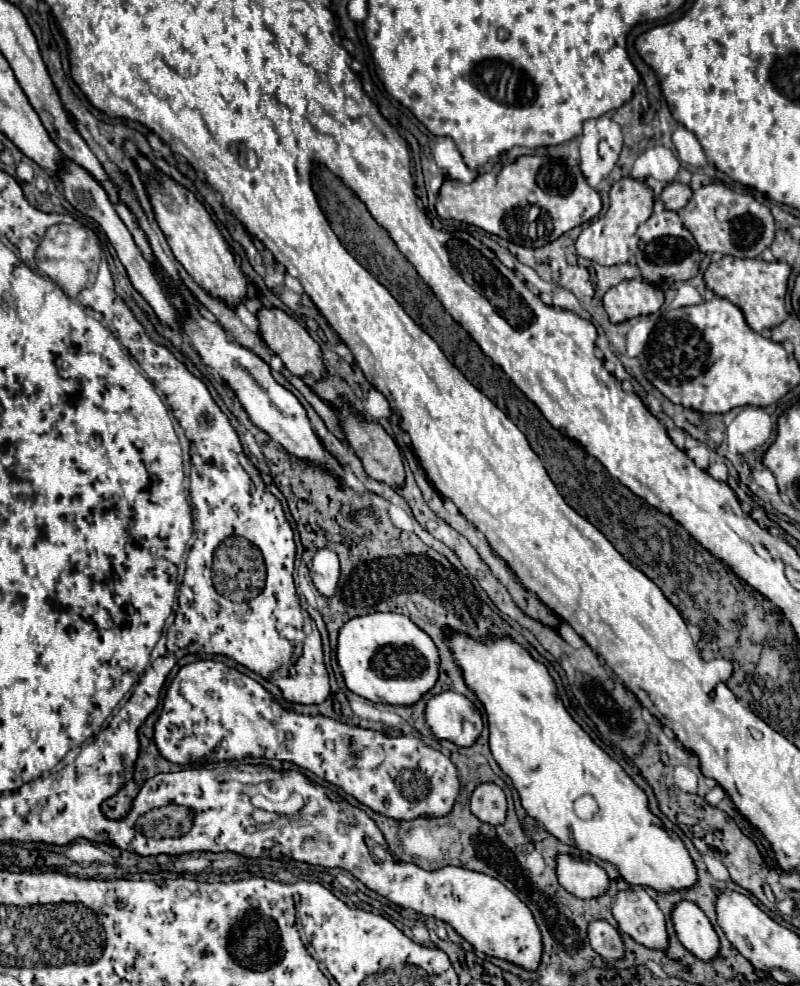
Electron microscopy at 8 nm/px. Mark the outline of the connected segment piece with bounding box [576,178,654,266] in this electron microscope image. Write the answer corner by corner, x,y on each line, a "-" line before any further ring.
622,178
618,180
610,190
610,208
608,212
592,222
588,228
582,230
582,234
576,240
576,252
592,262
614,266
614,264
634,264
630,260
639,248
639,240
636,239
638,226
646,222
652,214
652,190
634,178

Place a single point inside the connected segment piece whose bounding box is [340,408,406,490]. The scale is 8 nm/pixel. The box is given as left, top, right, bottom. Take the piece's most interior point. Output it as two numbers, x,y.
379,454

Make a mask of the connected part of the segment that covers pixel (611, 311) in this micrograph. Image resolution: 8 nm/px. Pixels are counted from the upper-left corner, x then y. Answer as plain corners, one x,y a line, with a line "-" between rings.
624,280
612,286
604,296
604,308
610,322
626,322
630,318
652,314
664,304
664,292
648,282

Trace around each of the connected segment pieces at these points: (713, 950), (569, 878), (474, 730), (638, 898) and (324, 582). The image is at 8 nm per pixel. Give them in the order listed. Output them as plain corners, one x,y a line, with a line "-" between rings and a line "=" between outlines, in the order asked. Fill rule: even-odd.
680,900
672,908
672,922
678,940
700,960
718,956
718,936
706,914
690,900
=
570,854
556,856
556,876
564,890
582,900
596,898
608,888
608,874
596,862
574,860
=
446,690
446,692
440,692
436,696
432,696
428,702
426,702
426,722
432,730
432,734
436,738
444,738
444,740
450,740
454,742
456,746
472,746
480,732
482,732
482,716
480,712
476,710
476,706
462,694
458,692
452,692
452,690
=
634,886
620,890
614,898
612,914
620,930
646,948
664,950
668,946
664,914
644,888
=
320,548
312,558
310,576
322,596
332,596
336,592
340,576
340,564
336,552
332,552
330,548

